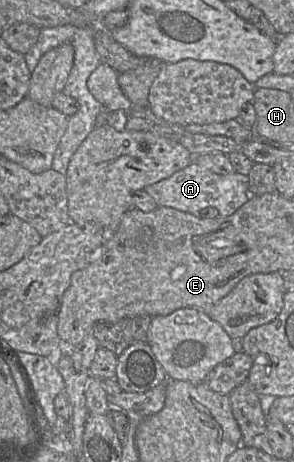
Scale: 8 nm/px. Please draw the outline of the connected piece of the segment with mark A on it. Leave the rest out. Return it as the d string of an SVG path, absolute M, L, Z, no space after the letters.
M195 160L170 177L148 185L144 190L160 207L172 207L198 216L200 211L207 207L216 208L220 216L229 216L245 204L251 196L247 176L236 172L219 175L201 167Z

